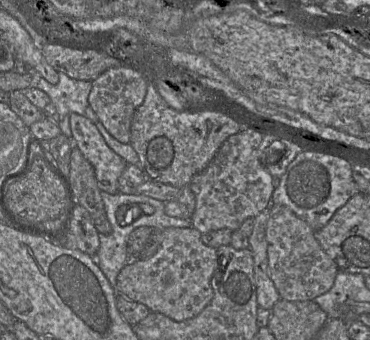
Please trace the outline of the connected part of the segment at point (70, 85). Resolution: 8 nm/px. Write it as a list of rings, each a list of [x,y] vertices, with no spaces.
[[[59,73],[59,82],[56,85],[50,84],[41,77],[37,88],[50,97],[59,114],[58,126],[61,132],[72,140],[70,116],[72,113],[85,116],[85,110],[89,106],[88,97],[92,81],[75,80],[64,73]]]

